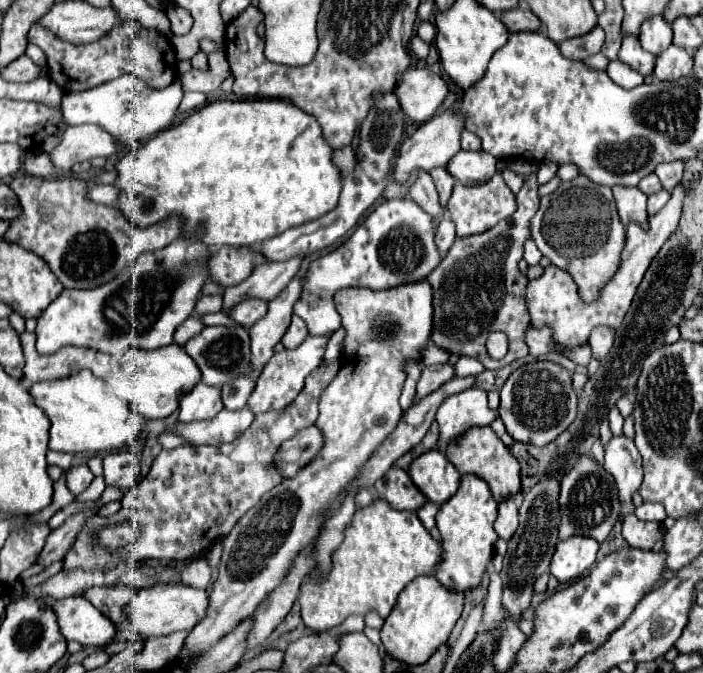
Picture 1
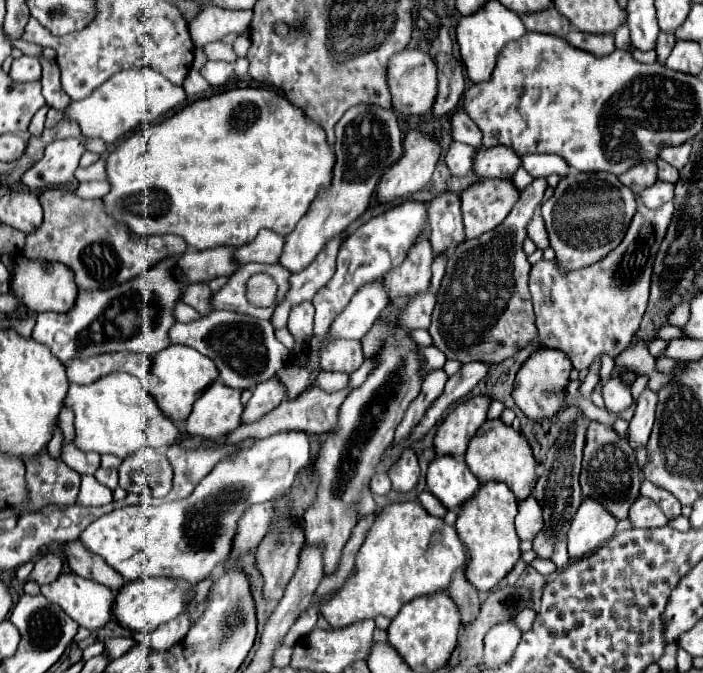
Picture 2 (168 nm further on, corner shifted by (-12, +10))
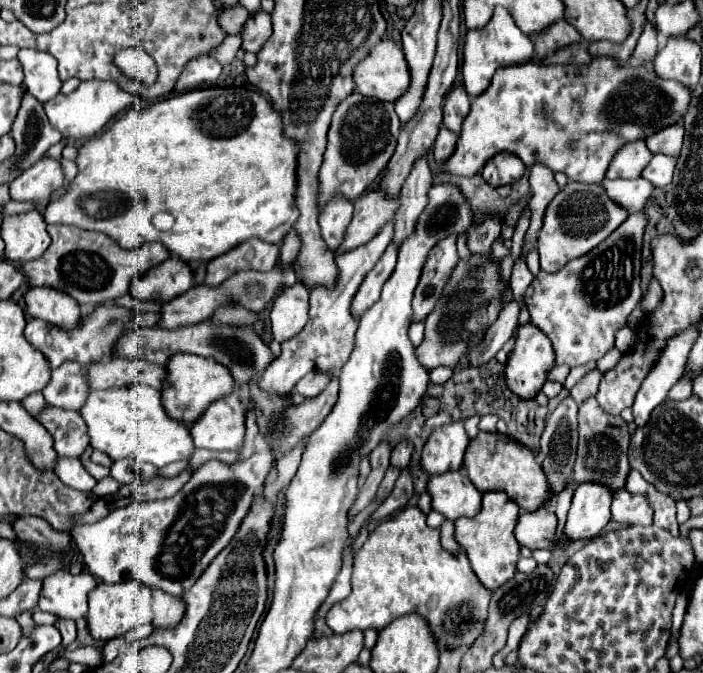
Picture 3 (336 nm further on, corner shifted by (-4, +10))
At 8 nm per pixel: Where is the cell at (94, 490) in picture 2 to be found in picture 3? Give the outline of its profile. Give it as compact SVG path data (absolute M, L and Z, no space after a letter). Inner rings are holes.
M58 459L56 463L56 475L70 487L76 487L80 491L92 491L96 485L96 479L86 473L82 463L78 459Z

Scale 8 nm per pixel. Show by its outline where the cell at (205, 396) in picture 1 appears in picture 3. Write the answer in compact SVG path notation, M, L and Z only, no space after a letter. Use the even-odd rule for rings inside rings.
M228 395L212 401L206 411L190 425L192 439L196 447L232 451L238 449L244 441L244 405L236 395Z

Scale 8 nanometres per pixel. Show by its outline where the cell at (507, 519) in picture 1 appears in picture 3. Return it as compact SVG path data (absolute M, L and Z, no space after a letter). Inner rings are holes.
M540 507L536 511L520 511L518 523L514 527L518 543L528 549L552 549L558 545L554 531L556 515L546 507Z

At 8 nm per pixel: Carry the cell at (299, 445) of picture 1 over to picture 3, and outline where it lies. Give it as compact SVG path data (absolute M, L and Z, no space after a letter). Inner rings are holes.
M272 451L254 453L248 459L224 463L210 459L198 467L192 479L170 499L134 501L114 509L106 519L80 525L70 535L92 575L106 583L136 579L170 595L184 595L212 559L232 541L248 515L254 497L262 491L276 465Z

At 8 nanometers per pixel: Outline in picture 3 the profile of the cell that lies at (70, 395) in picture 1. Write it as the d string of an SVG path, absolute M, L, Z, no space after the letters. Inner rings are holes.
M126 385L118 389L90 391L80 415L88 427L88 439L92 449L110 455L114 461L132 457L156 467L164 467L172 461L186 459L194 451L194 443L186 425L170 419L160 403L160 391L148 385Z

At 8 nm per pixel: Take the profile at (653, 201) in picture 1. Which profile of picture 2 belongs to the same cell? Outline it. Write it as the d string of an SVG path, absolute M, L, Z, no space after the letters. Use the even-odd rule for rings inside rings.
M660 179L654 185L650 185L648 189L644 189L642 193L636 195L638 203L642 203L650 209L656 209L666 201L672 201L672 197L674 197L674 185L666 183L666 181L660 181Z

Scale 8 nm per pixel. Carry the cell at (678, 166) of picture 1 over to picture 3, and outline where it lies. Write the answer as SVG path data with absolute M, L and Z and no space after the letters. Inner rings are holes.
M680 121L668 129L662 129L660 133L656 133L656 137L648 137L646 147L652 153L664 153L670 157L678 157L680 147L682 147L682 137L684 137L684 127Z

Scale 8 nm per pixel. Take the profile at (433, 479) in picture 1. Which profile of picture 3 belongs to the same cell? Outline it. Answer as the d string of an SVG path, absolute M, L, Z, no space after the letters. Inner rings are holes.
M462 471L432 475L428 479L428 495L432 497L432 509L452 521L472 517L480 511L482 493Z

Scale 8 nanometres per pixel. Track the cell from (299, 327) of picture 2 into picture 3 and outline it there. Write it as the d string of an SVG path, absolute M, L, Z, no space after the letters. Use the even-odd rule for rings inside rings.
M298 281L292 289L284 289L272 303L270 319L276 341L296 337L308 323L308 287Z

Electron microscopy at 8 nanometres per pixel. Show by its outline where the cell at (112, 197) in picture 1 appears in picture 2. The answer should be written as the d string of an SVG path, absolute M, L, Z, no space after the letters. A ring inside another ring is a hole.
M90 181L90 183L78 183L78 187L74 189L74 195L82 199L100 199L108 191L110 191L110 185L106 181Z

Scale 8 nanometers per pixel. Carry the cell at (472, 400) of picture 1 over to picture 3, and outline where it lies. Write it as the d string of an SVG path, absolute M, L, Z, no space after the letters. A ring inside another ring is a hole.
M464 421L446 423L430 433L422 451L422 469L428 475L438 475L444 471L458 471L462 467L464 451L468 445L468 433Z

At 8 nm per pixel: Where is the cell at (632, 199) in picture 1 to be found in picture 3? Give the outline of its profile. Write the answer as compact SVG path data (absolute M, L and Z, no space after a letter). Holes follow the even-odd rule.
M632 141L616 157L612 159L606 177L608 179L636 179L652 159L652 153L644 145L644 141Z

